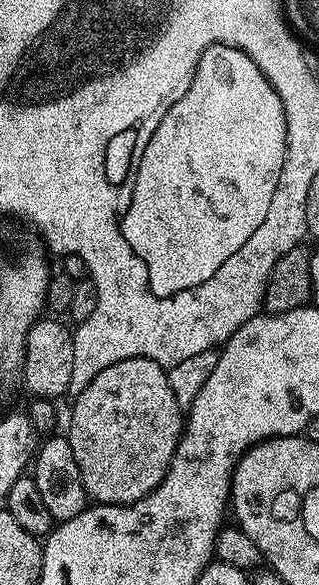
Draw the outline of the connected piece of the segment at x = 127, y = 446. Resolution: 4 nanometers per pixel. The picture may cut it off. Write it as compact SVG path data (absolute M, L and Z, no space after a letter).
M143 357L124 359L104 367L84 391L73 398L74 410L70 413L68 436L72 455L80 467L82 482L87 494L95 502L107 507L131 505L148 495L166 478L184 428L184 409L178 405L169 386L169 375L160 363Z

